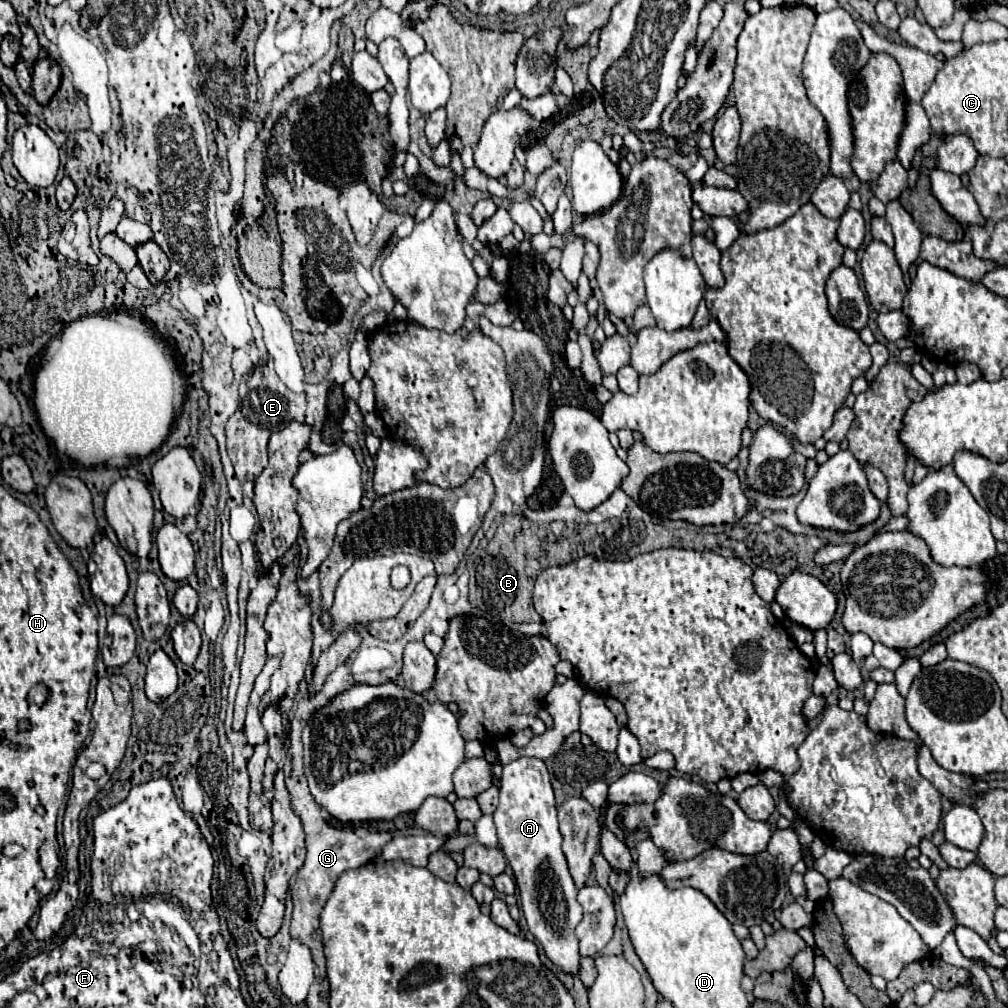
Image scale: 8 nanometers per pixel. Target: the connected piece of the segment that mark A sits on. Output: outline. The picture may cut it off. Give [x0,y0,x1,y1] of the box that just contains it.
[493,757,583,973]

